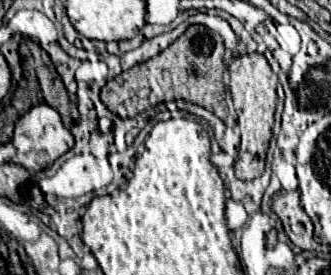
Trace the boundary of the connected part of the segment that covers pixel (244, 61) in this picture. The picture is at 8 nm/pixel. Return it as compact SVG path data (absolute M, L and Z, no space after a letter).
M245 54L237 56L229 66L229 86L233 96L233 106L237 112L237 124L241 128L241 148L239 154L245 154L245 164L235 162L235 176L239 180L259 178L265 170L265 154L272 138L277 104L278 77L263 54Z

